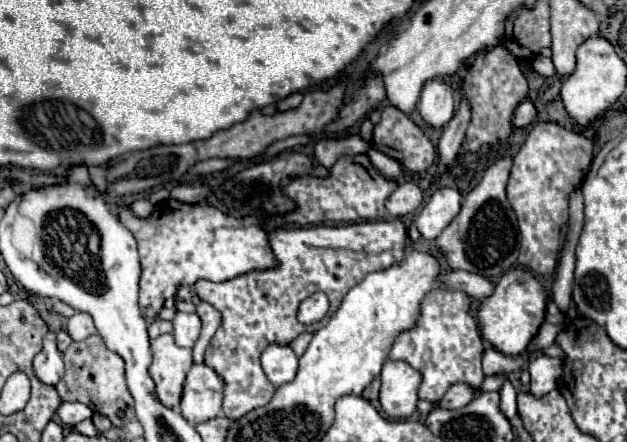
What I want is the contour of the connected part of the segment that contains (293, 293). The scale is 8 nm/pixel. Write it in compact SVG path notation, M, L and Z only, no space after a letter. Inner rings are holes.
M395 219L395 221L375 221L375 223L353 223L353 225L341 225L341 227L309 227L309 229L271 229L267 231L267 239L273 239L273 255L277 259L277 267L263 269L263 271L251 271L245 275L239 275L235 279L223 281L223 283L211 283L211 281L197 281L197 295L201 301L211 303L223 317L221 327L213 335L207 351L205 351L205 365L209 365L221 379L223 379L223 413L229 419L243 417L255 407L267 405L275 393L275 387L269 383L265 377L259 355L263 349L271 343L277 345L287 345L301 333L309 331L315 333L321 329L327 321L315 323L315 325L303 325L297 321L297 309L301 301L305 301L309 295L321 291L329 299L329 317L337 311L341 305L345 293L357 285L367 273L371 271L381 271L391 267L393 263L403 259L405 251L405 241L407 241L407 231L405 225Z

